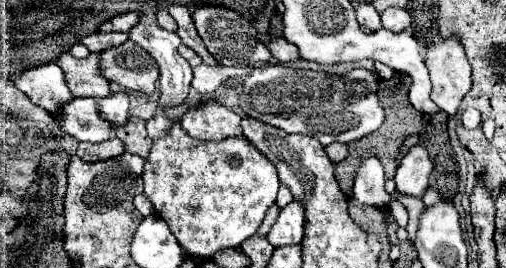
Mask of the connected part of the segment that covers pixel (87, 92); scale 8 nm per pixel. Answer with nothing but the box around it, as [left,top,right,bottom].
[56,52,110,96]

